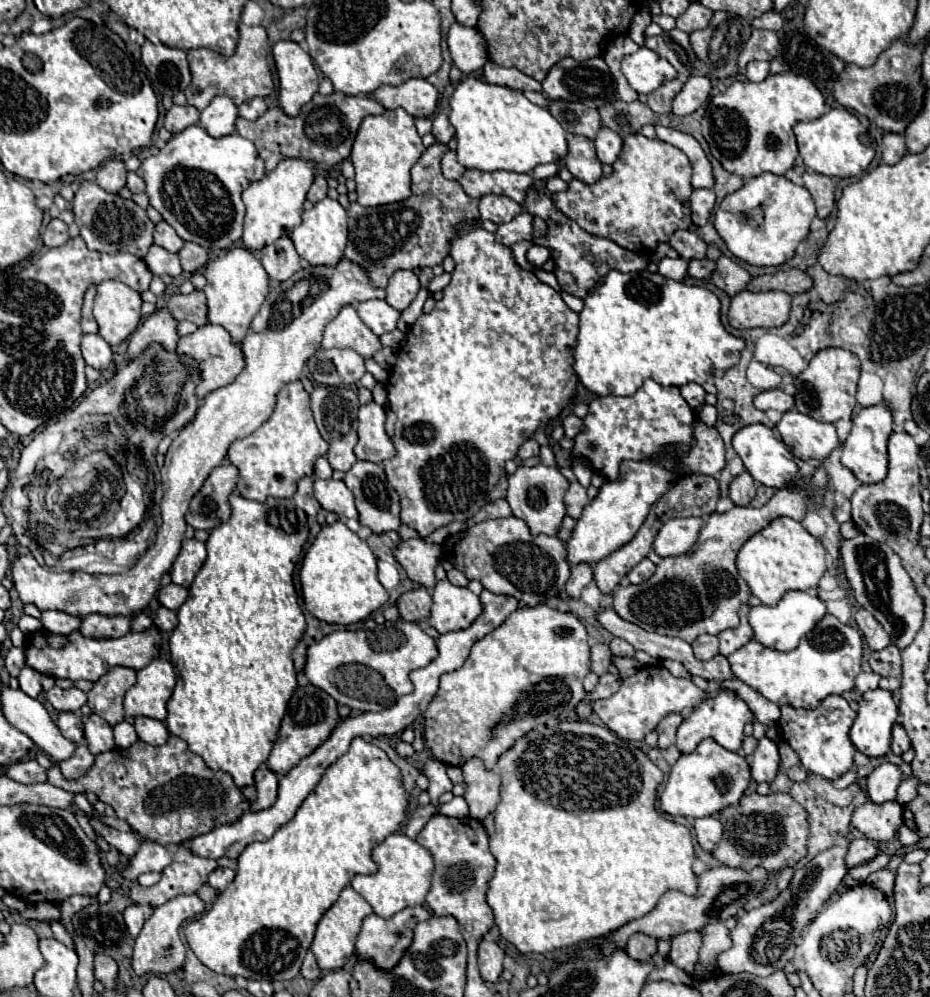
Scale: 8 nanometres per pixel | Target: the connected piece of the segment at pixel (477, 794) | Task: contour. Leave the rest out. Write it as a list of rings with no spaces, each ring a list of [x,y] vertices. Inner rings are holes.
[[[466,759],[466,763],[462,765],[462,773],[464,773],[464,785],[466,785],[466,793],[464,799],[470,807],[470,817],[482,821],[486,815],[490,815],[498,801],[498,773],[490,771],[484,767],[482,759]]]

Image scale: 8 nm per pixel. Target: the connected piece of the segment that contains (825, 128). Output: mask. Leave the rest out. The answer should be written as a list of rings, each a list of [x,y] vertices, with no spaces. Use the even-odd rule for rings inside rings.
[[[834,107],[814,121],[798,123],[794,127],[794,135],[804,165],[816,173],[830,177],[858,177],[876,155],[874,139],[868,135],[858,117],[844,107]]]

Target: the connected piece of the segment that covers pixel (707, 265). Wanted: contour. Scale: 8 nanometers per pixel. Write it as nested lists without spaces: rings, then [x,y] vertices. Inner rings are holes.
[[[704,257],[704,259],[692,259],[690,267],[688,267],[688,275],[696,277],[696,279],[708,279],[712,275],[714,267],[716,267],[716,263],[712,259],[708,259],[708,257]]]

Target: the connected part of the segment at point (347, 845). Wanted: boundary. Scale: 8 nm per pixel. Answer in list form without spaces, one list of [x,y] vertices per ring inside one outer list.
[[[354,737],[348,753],[338,757],[322,773],[320,783],[302,801],[296,815],[282,825],[268,841],[250,843],[238,857],[234,881],[220,893],[212,909],[186,925],[184,935],[196,957],[216,973],[242,975],[260,981],[290,981],[298,975],[302,959],[310,949],[320,917],[334,905],[340,891],[356,873],[376,873],[372,849],[388,835],[396,833],[406,819],[408,793],[402,785],[400,769],[390,757],[360,737]]]

